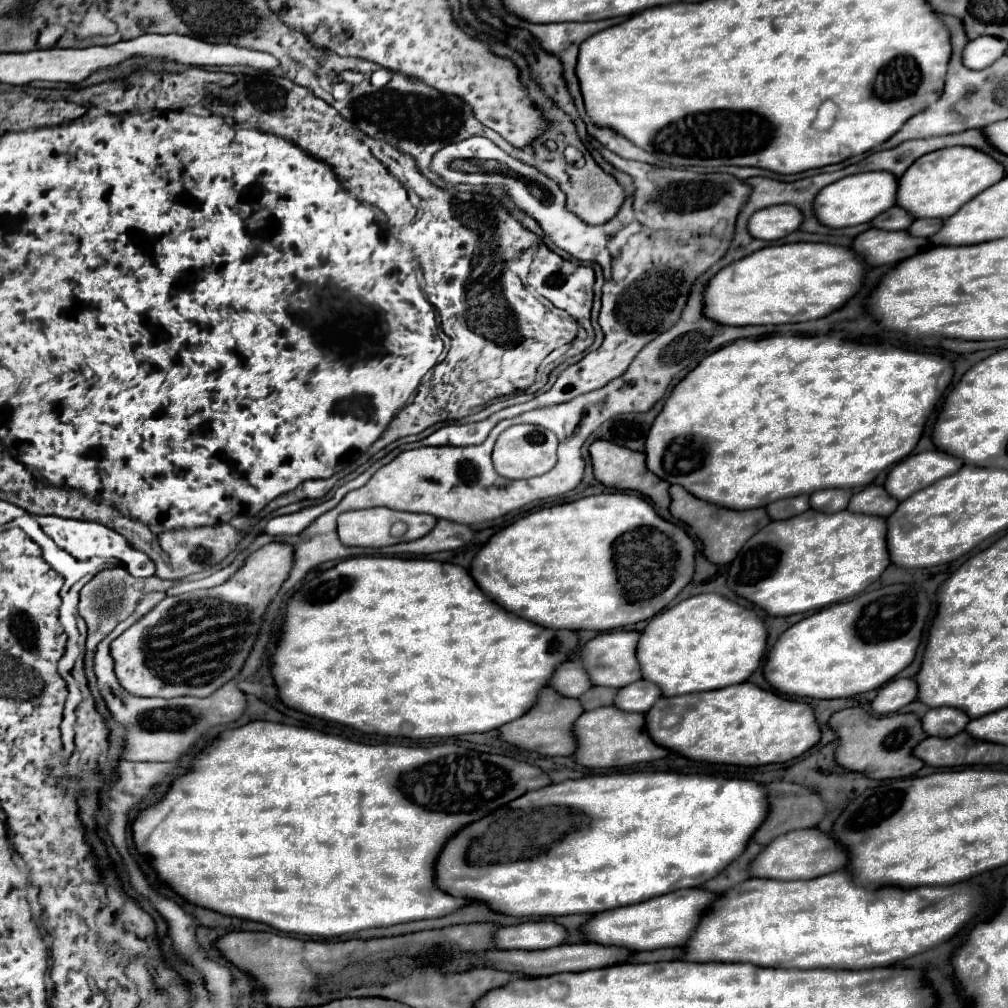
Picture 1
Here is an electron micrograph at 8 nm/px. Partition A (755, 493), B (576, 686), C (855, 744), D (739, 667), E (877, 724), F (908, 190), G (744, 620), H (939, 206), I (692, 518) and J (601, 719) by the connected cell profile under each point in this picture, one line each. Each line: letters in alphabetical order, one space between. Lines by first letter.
A
B
C E
D G
F H
I
J

